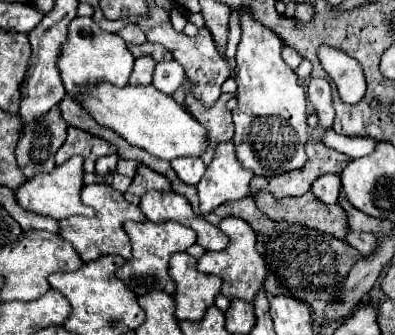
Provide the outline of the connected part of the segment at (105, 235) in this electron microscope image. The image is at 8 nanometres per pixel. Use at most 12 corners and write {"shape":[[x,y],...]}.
{"shape":[[109,184],[85,186],[95,218],[59,220],[83,262],[131,258],[123,224],[145,222],[141,208]]}

